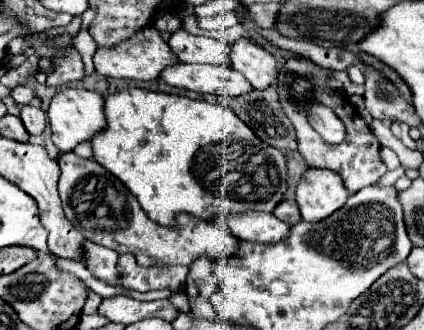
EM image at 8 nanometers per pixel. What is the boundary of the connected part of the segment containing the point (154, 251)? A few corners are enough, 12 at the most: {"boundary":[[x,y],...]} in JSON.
{"boundary":[[66,152],[58,190],[86,240],[140,266],[238,252],[226,224],[152,222],[98,162]]}

